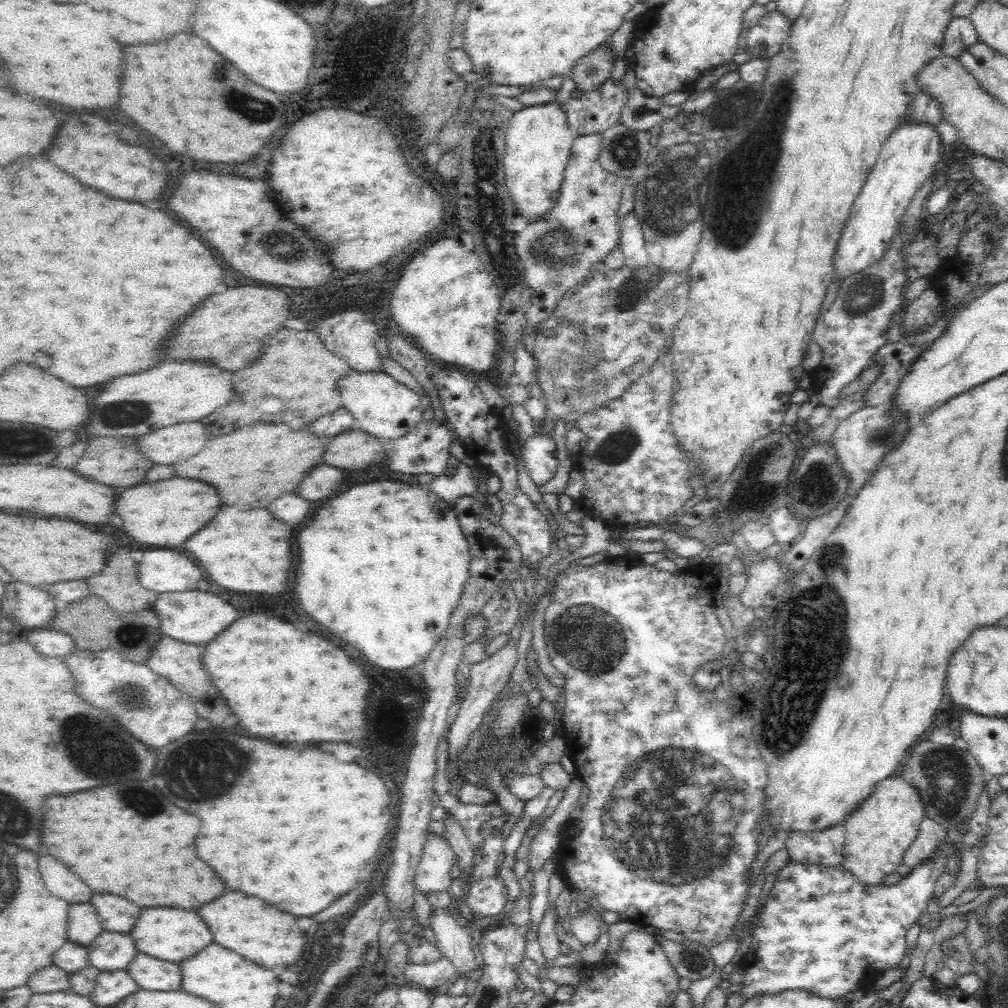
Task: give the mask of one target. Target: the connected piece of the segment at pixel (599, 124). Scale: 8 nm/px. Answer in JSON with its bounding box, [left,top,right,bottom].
[564,80,627,137]

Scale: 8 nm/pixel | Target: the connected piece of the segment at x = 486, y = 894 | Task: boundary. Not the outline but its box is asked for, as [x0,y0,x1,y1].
[466,874,507,916]

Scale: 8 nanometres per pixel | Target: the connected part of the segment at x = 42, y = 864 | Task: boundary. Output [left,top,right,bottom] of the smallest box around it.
[38,856,92,904]

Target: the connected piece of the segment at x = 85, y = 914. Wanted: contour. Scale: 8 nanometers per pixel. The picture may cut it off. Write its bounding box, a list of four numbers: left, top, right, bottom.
[66,904,102,947]

